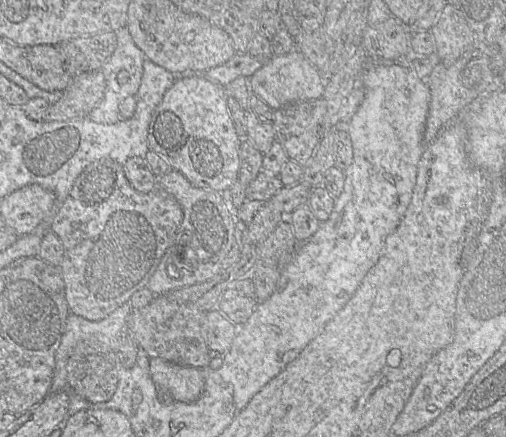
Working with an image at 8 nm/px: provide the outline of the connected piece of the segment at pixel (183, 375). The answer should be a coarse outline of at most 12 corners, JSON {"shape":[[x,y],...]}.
{"shape":[[150,358],[150,375],[176,402],[203,393],[203,369]]}

